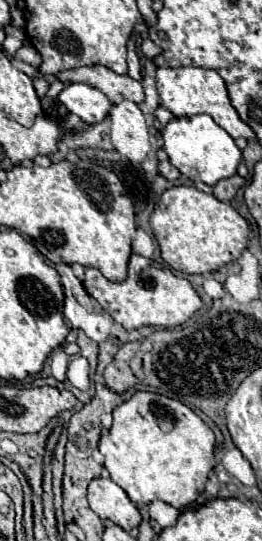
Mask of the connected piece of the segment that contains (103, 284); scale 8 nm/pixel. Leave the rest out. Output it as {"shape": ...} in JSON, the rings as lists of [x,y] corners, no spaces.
{"shape":[[[133,254],[129,260],[127,280],[111,282],[97,268],[85,268],[83,286],[125,330],[135,330],[141,326],[173,328],[187,322],[203,306],[203,300],[193,290],[189,280],[175,276],[163,264],[153,262],[151,258],[143,258],[139,254]]]}

